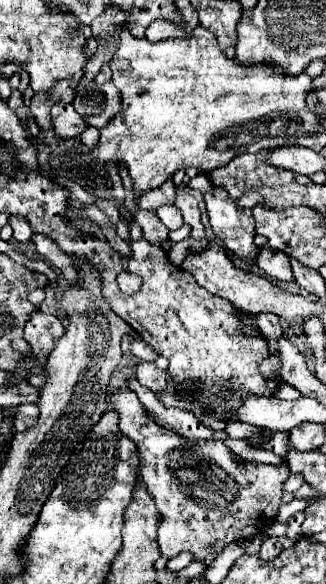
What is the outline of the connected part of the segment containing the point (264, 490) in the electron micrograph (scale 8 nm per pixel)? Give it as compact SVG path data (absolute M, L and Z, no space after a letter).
M117 388L109 392L109 408L113 408L119 414L119 428L121 432L131 438L137 448L139 456L143 460L141 468L141 480L147 486L147 492L151 492L159 512L165 516L165 522L159 526L159 548L165 558L175 558L181 552L193 554L193 560L203 562L209 566L217 554L231 542L245 542L253 540L257 534L265 532L273 522L281 508L281 496L283 496L283 484L289 478L287 462L281 464L257 464L247 462L245 466L235 466L235 460L231 456L231 450L219 442L219 440L183 440L177 432L163 428L155 424L145 414L143 404L139 404L139 398L129 388Z

